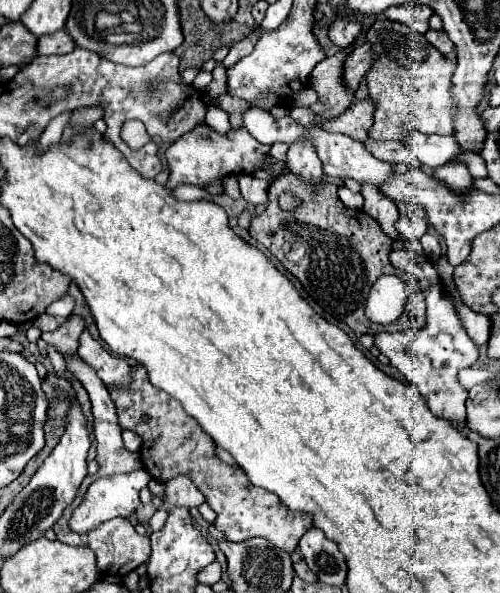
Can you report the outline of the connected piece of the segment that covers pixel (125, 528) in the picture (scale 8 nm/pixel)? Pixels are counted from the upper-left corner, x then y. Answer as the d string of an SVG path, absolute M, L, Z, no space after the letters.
M75 504L67 506L67 510L63 512L61 520L53 526L57 540L65 542L65 544L73 544L73 546L87 546L95 552L97 558L97 568L103 574L115 574L115 576L123 576L133 572L139 564L143 564L149 558L149 536L141 536L135 532L135 526L127 520L127 518L113 518L109 522L103 522L101 526L97 526L95 530L87 532L87 534L77 534L69 528L69 514L73 514Z

